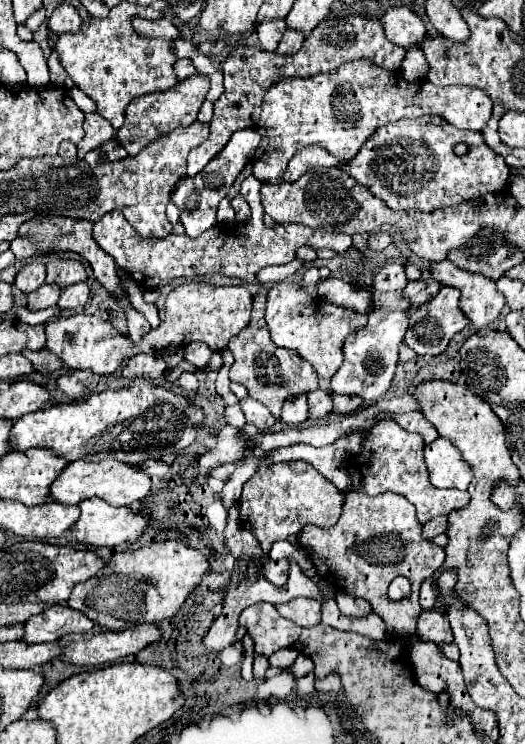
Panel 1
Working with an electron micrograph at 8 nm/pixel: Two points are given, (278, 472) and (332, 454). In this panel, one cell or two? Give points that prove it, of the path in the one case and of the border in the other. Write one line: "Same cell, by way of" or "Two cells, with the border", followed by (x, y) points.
Two cells, with the border (268, 464), (290, 460), (305, 460), (307, 463), (314, 465), (323, 477), (332, 481), (335, 487), (340, 490)

